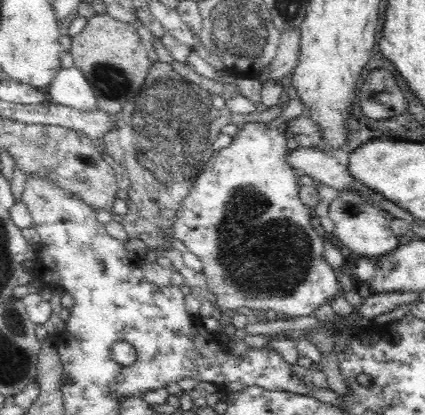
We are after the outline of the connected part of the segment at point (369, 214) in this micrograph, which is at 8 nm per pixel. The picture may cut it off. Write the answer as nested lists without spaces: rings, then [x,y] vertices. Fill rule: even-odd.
[[[340,192],[328,207],[328,216],[334,221],[337,239],[359,256],[374,260],[390,254],[399,247],[398,238],[390,228],[390,222],[384,217],[383,210],[370,204],[366,199],[353,192]]]

